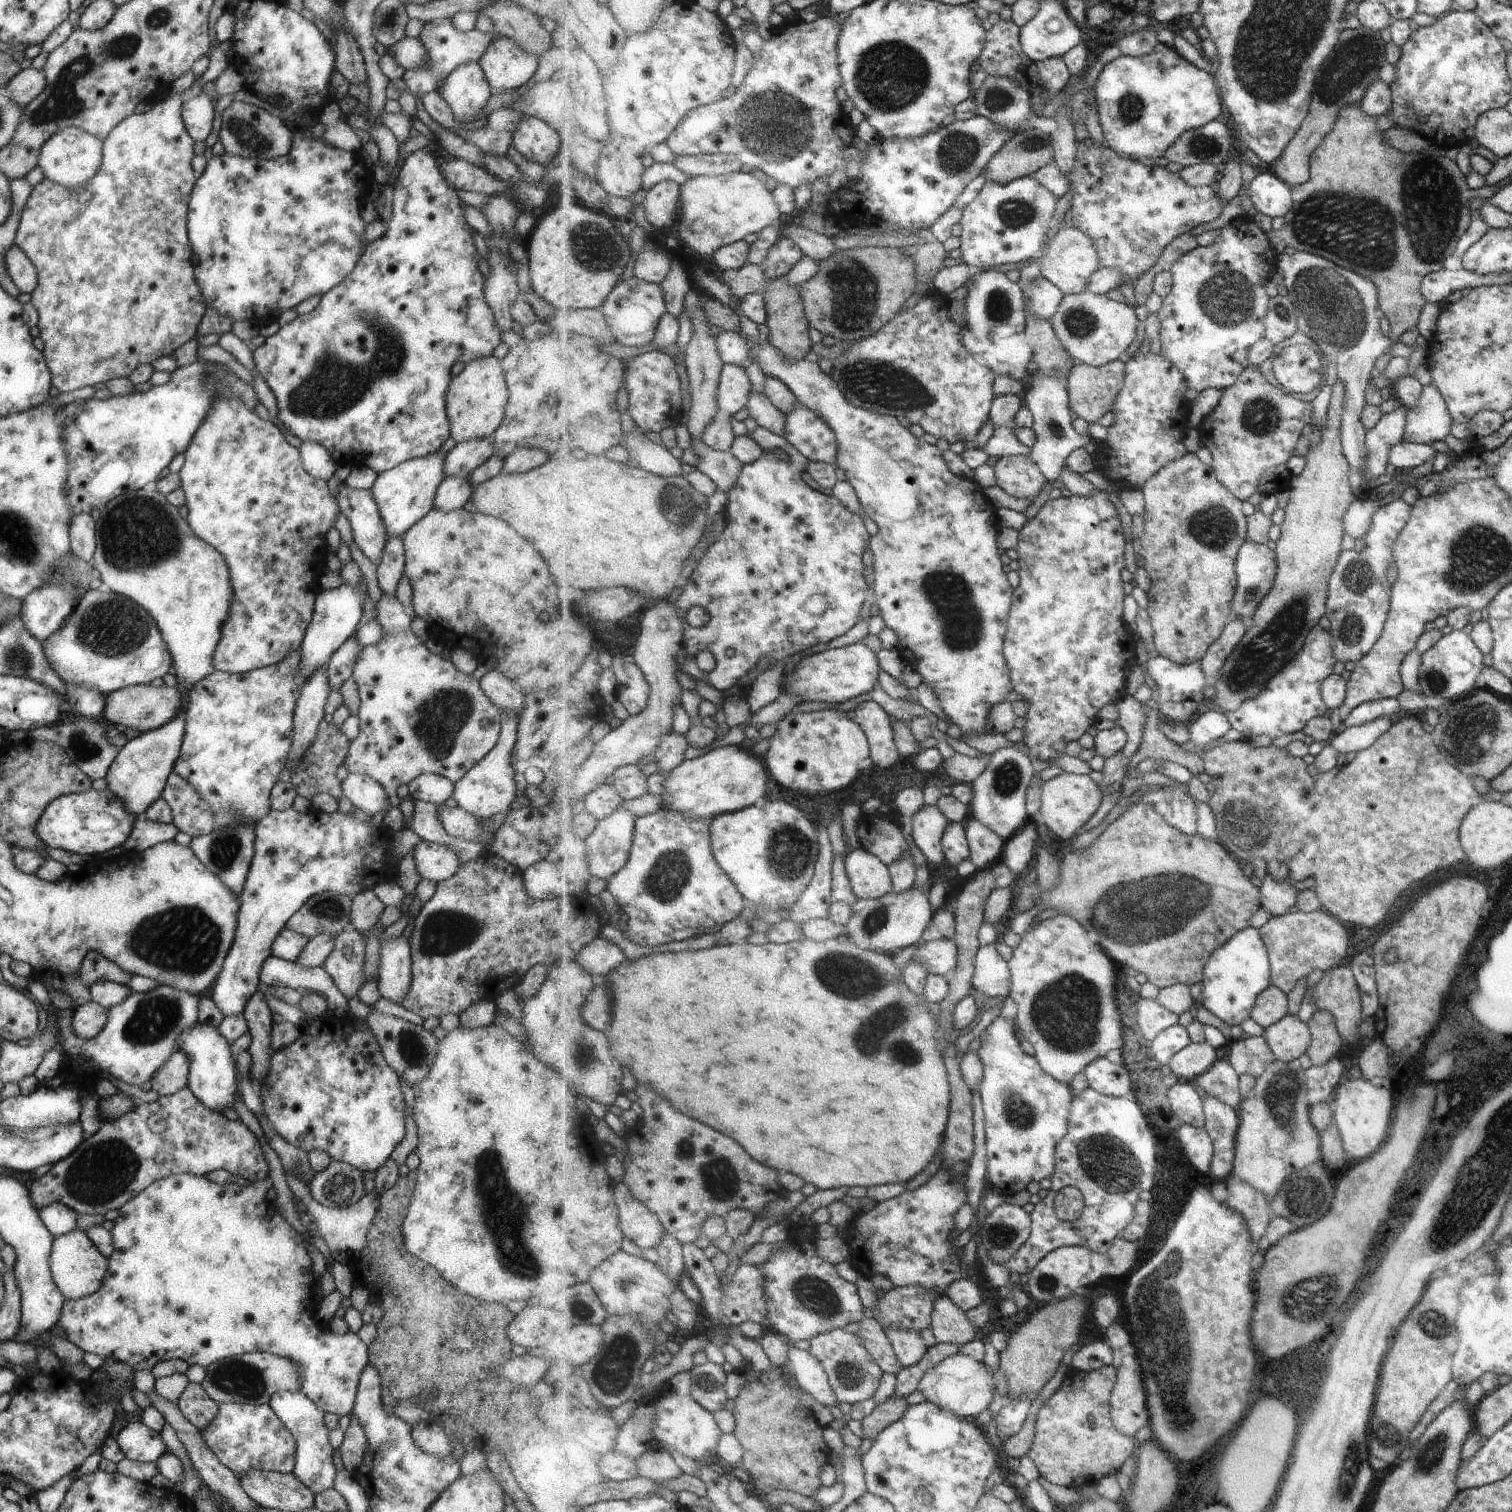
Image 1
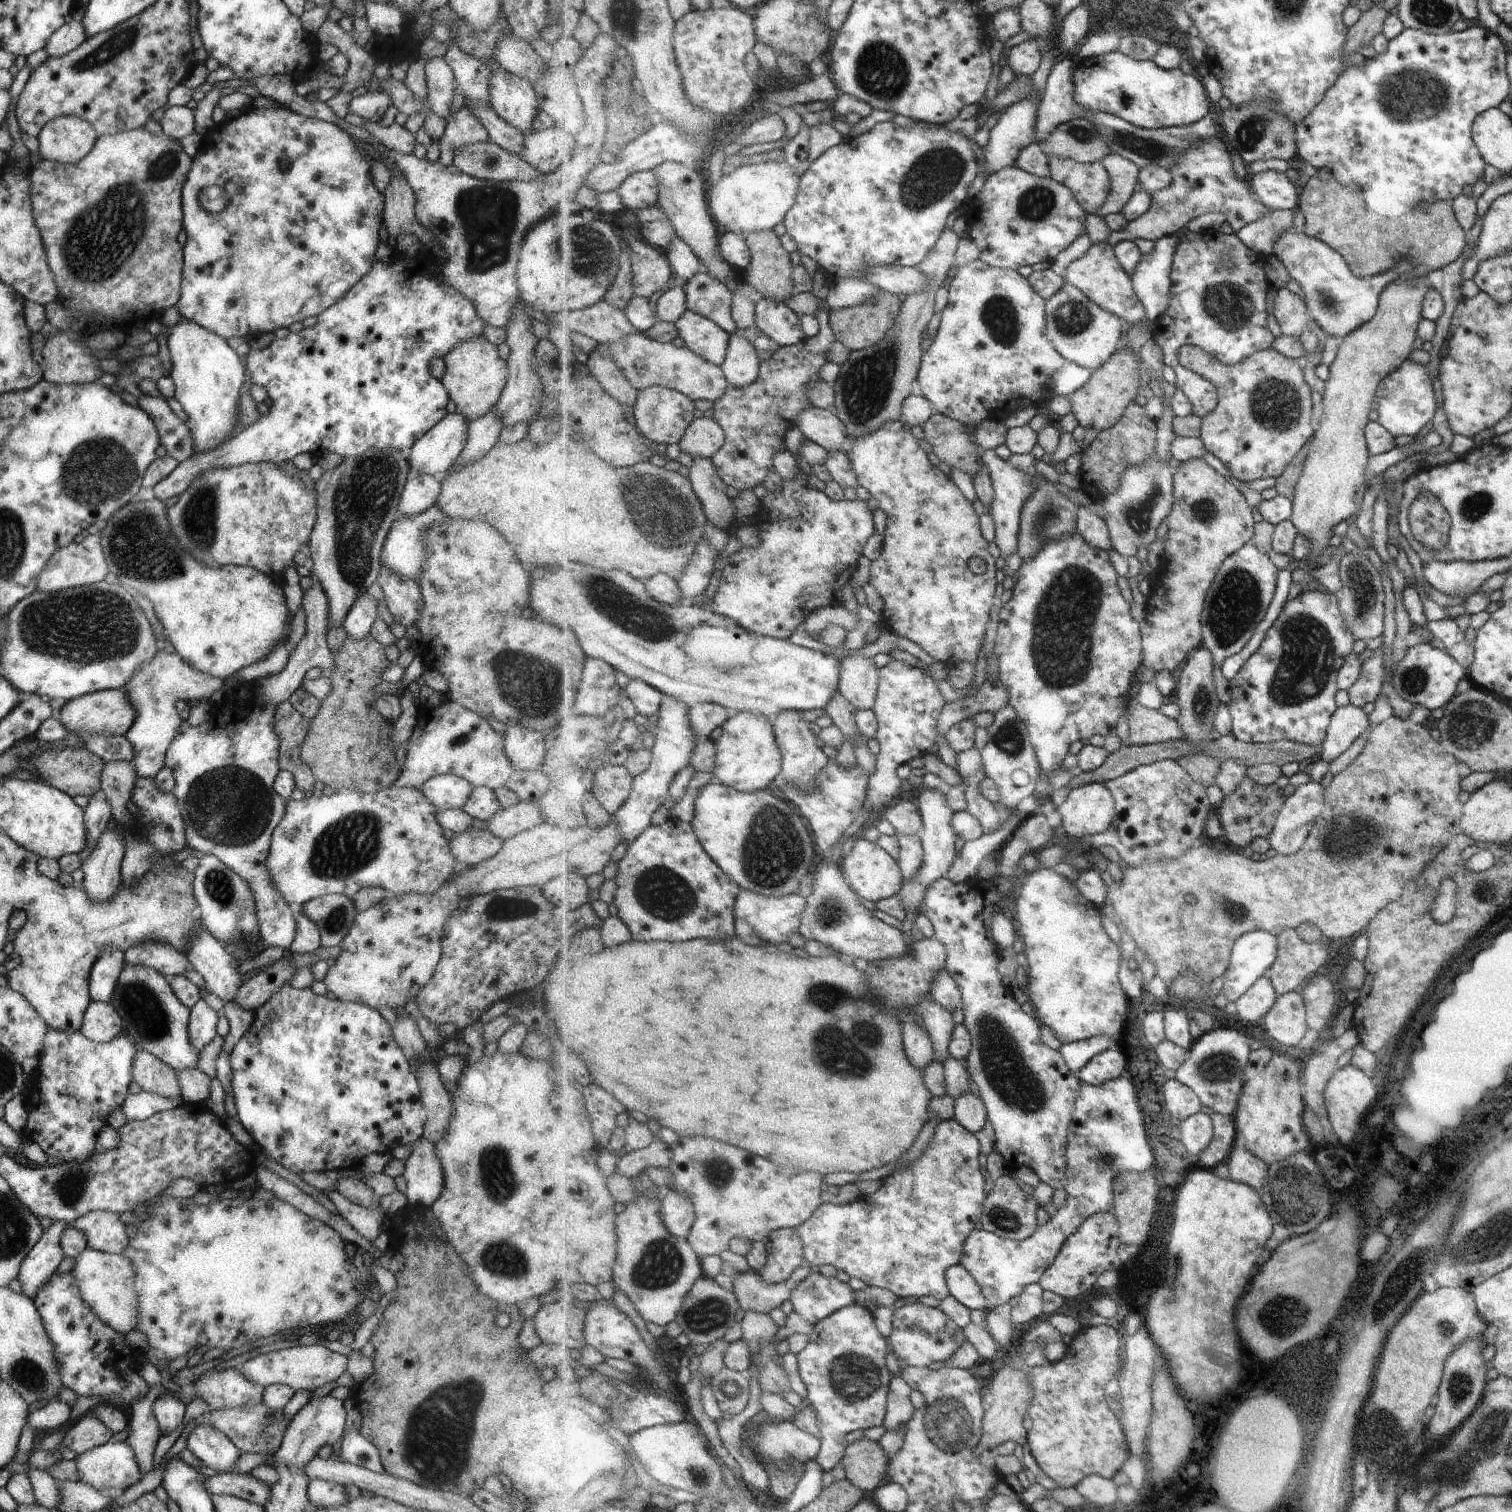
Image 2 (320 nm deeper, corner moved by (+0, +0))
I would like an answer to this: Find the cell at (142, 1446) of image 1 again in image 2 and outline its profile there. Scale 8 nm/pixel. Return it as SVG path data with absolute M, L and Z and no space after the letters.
M105 1441L75 1455L73 1460L79 1475L77 1481L98 1491L102 1488L123 1491L140 1479L134 1452L123 1441Z

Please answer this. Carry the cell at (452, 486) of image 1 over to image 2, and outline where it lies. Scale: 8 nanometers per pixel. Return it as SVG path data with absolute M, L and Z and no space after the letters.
M494 406L484 415L470 420L465 444L453 465L464 465L481 458L498 440L501 429L502 424L497 418Z

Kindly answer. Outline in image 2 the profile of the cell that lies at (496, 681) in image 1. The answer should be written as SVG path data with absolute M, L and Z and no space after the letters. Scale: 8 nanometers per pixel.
M517 723L507 725L504 753L508 761L520 771L543 769L544 732L525 729Z

